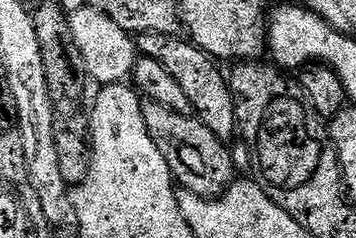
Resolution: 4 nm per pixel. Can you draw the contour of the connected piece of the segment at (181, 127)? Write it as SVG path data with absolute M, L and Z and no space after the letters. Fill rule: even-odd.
M149 103L143 108L143 119L151 139L155 139L155 147L159 147L159 151L163 151L163 159L167 159L174 182L182 190L216 199L233 184L235 166L230 146L202 128L192 116Z

